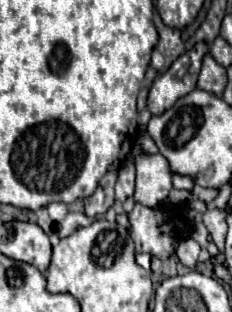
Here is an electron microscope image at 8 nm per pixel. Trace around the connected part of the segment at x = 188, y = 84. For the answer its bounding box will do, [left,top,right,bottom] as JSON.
[148,42,206,114]

